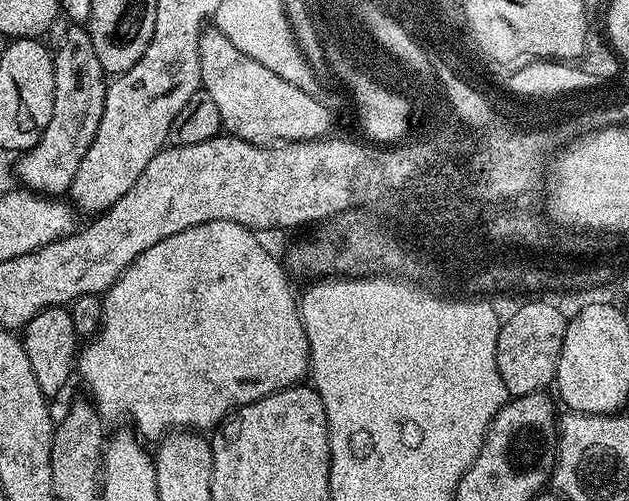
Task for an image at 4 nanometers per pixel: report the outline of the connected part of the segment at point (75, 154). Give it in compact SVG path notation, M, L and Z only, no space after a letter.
M70 25L65 34L65 42L60 50L53 52L54 57L54 100L52 101L52 121L48 121L48 129L40 137L40 141L31 151L19 154L18 179L23 188L39 195L62 197L67 194L76 177L76 169L80 169L80 161L84 153L92 145L92 137L96 137L96 129L100 129L100 117L104 117L104 101L108 76L100 65L100 57L96 57L96 49L92 45L92 37L85 26Z

